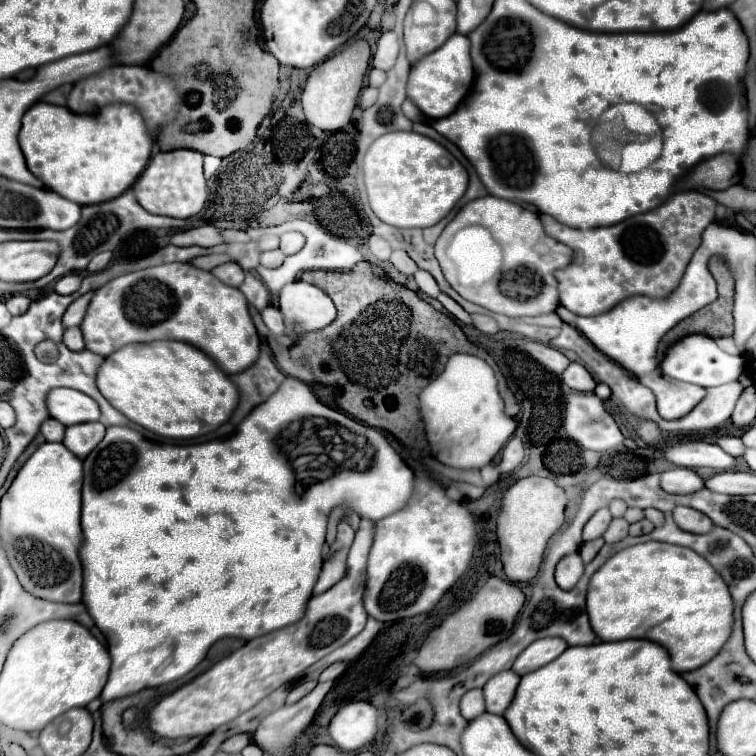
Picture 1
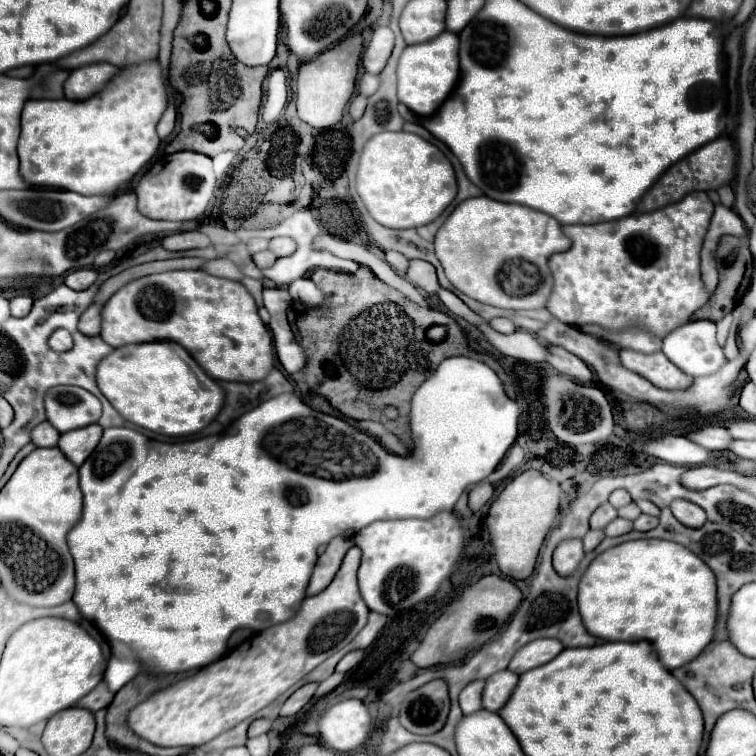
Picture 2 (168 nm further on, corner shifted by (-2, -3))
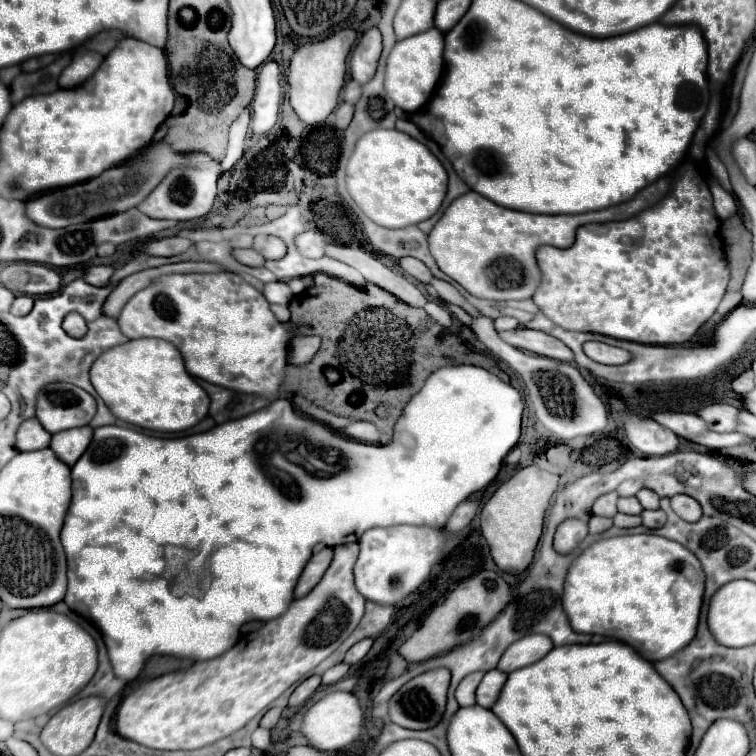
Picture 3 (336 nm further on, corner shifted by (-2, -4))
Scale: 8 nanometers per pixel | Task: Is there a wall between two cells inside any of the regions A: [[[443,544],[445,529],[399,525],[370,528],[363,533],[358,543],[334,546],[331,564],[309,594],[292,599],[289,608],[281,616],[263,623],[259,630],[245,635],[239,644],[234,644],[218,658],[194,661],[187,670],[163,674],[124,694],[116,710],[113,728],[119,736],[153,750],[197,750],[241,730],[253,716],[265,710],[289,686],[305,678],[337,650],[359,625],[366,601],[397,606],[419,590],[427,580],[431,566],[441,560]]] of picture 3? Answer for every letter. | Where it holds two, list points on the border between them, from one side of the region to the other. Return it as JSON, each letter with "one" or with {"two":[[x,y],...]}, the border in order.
{"A":{"two":[[358,543],[359,551],[352,567],[353,583],[366,600]]}}

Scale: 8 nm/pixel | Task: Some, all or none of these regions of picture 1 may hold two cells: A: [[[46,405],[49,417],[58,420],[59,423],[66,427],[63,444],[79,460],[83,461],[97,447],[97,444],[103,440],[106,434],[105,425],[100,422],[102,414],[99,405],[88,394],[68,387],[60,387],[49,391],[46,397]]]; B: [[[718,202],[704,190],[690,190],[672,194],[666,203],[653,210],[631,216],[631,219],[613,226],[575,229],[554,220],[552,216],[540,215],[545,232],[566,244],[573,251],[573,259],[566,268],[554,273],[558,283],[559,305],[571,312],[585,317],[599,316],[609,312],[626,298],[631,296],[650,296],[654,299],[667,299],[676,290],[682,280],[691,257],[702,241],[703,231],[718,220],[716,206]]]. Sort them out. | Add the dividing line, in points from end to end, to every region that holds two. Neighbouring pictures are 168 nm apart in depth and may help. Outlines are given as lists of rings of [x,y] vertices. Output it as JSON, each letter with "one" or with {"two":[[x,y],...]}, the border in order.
{"A":{"two":[[99,421],[74,423],[66,427]]},"B":"one"}

